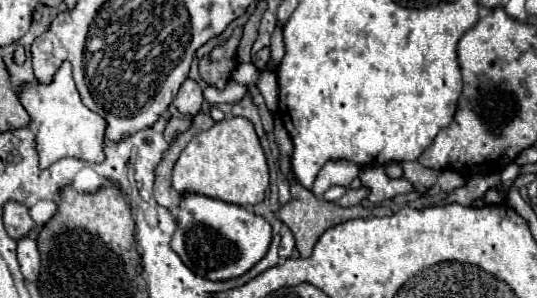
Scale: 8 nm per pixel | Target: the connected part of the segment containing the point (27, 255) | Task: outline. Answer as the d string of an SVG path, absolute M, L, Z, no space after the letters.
M25 236L17 242L17 258L19 258L19 266L25 282L37 282L41 262L39 262L39 250L33 238Z

